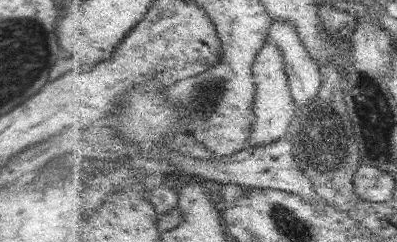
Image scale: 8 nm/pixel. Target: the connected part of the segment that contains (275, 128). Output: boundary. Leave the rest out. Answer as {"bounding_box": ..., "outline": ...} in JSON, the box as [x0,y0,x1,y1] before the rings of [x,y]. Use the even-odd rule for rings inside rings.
{"bounding_box":[247,42,299,148],"outline":[[[267,42],[265,47],[262,48],[257,63],[254,64],[254,73],[255,80],[259,85],[257,100],[255,101],[258,121],[247,148],[272,145],[284,139],[288,135],[293,119],[299,111],[299,105],[293,96],[290,76],[284,60],[284,50],[280,49],[276,42]]]}

